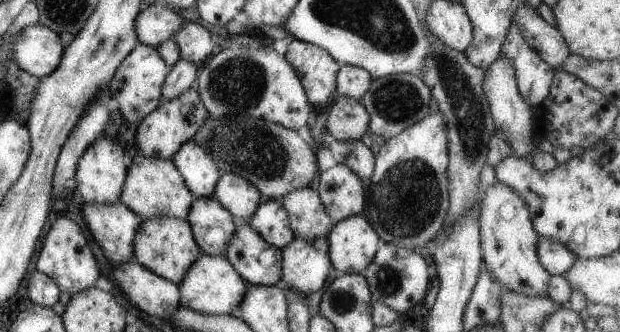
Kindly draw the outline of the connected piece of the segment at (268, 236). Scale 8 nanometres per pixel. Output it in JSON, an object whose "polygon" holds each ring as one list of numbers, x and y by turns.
{"polygon":[[263,199,248,223,265,242,280,250,294,239,288,214,278,199]]}

